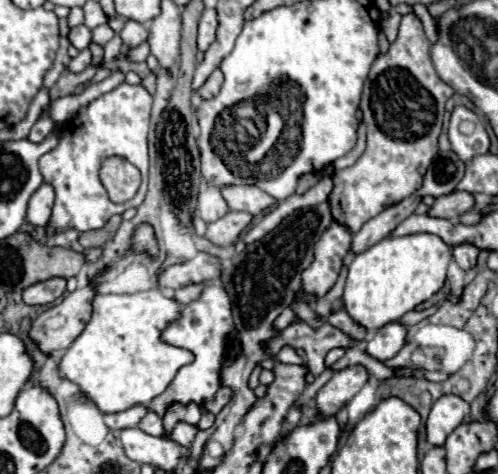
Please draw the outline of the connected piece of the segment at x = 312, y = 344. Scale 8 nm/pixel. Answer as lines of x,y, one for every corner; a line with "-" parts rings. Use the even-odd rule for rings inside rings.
292,322
280,334
272,336
268,344
264,342
262,348
270,356
276,356
285,345
302,349
308,354
308,370
314,376
320,376
326,369
324,362
326,352
337,347
348,349
355,343
355,340
348,338
346,334
328,322
324,322
320,328
308,326
304,322

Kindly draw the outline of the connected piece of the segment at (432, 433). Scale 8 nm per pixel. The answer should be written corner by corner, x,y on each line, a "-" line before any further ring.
444,394
430,410
430,416
426,420
426,432
428,442
434,446
442,446
448,438
448,434
458,428
464,418
470,414
470,404
464,402
456,394

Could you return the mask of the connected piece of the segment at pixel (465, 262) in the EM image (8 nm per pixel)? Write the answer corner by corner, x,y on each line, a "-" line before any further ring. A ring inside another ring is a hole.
464,242
464,244
458,244
458,246
452,248
454,260
456,260
458,266
464,268
464,270
468,270
468,268
472,268
472,266
476,264
478,252
480,252
480,250
478,250
474,244
470,244
470,242

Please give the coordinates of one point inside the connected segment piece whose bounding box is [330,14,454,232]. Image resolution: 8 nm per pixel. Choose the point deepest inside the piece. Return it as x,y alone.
403,101

